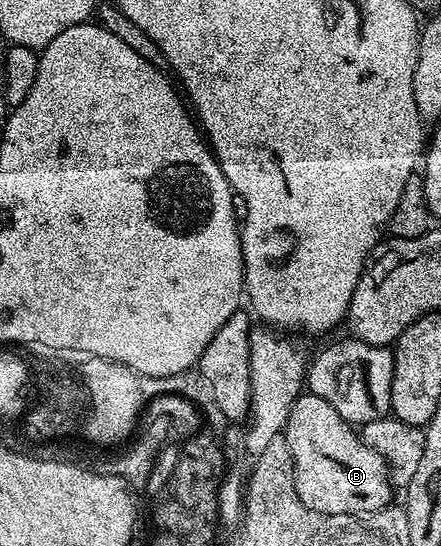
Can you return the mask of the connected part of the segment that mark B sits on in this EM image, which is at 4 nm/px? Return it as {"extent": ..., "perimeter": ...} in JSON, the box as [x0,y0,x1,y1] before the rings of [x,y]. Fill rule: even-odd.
{"extent":[284,391,392,514],"perimeter":[[[309,391],[299,393],[284,432],[295,465],[295,489],[311,514],[370,514],[391,504],[392,484],[386,461],[365,444],[355,426],[342,418],[332,403]]]}

